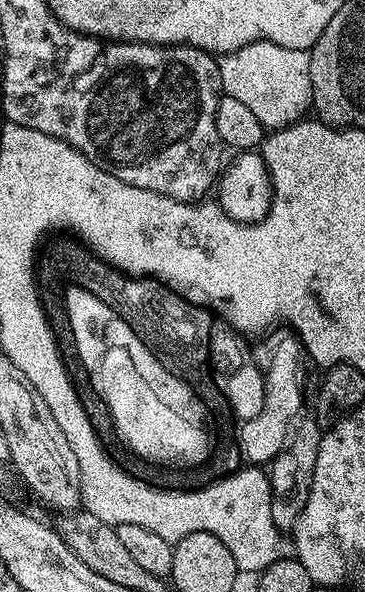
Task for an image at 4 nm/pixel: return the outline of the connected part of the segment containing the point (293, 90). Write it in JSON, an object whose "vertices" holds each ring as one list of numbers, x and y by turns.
{"vertices":[[266,41,250,43,219,59,219,86,223,95,237,97,237,101,242,101,257,117,257,121,261,121,264,129,287,127,291,123,298,123,312,110,310,64,310,54,301,49,285,49,281,45]]}

